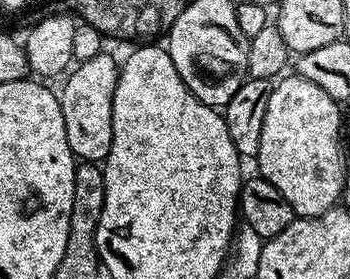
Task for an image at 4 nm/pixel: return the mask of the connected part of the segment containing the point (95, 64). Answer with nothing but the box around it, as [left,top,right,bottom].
[58,54,119,162]

